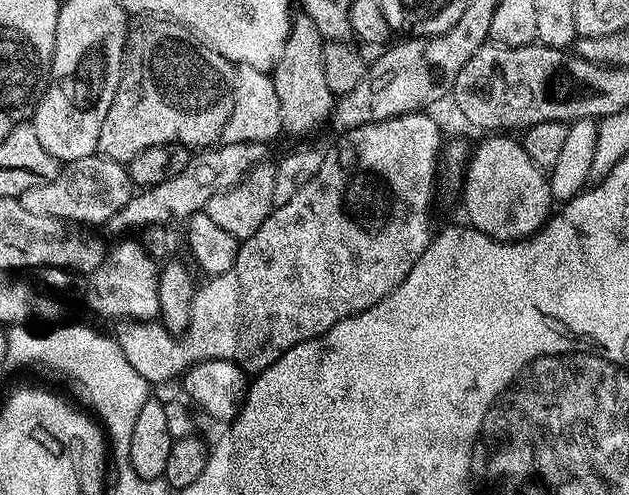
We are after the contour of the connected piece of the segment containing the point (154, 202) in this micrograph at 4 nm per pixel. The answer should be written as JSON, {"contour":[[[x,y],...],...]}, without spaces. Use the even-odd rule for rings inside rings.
{"contour":[[[247,142],[222,143],[220,146],[210,146],[198,151],[190,155],[189,161],[179,174],[175,174],[174,177],[161,184],[146,187],[133,195],[127,202],[127,206],[119,210],[119,214],[111,214],[111,218],[105,221],[104,231],[129,234],[132,233],[129,232],[132,228],[140,230],[146,228],[148,224],[172,225],[173,220],[188,221],[189,217],[196,212],[205,211],[207,202],[211,202],[215,194],[223,194],[231,190],[255,165],[266,163],[265,151],[267,151],[266,145],[248,144]]]}

